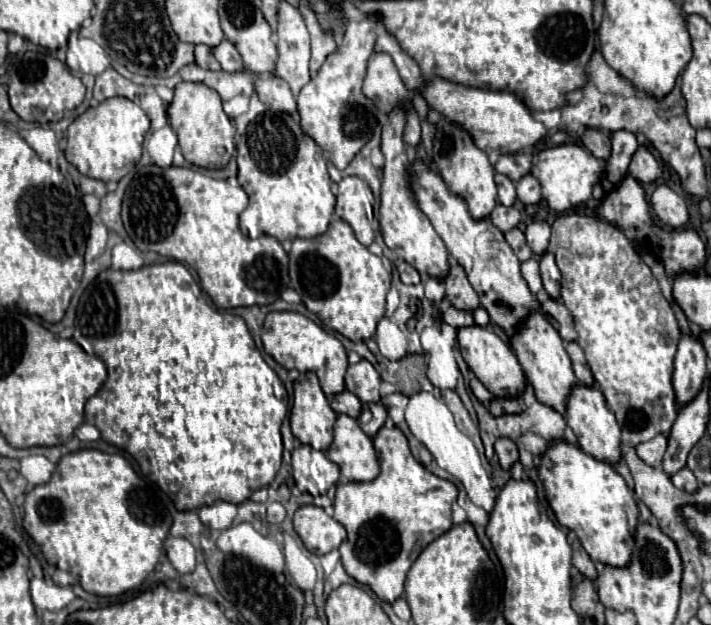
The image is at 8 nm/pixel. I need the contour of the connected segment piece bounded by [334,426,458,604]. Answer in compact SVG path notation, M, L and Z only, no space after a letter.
M384 426L374 436L374 444L380 460L378 478L356 484L356 490L348 490L348 484L338 484L334 520L348 532L346 542L340 546L344 570L356 582L370 586L380 600L392 604L404 594L406 574L420 550L452 528L450 508L456 502L458 488L432 472L428 474L410 454L408 440L398 428Z

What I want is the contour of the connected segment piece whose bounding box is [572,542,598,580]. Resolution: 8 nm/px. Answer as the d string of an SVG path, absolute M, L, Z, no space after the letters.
M578 542L574 544L574 554L572 554L572 564L590 580L596 580L598 578L598 572L596 572L596 564L590 560L590 556L584 552L582 546L578 546Z

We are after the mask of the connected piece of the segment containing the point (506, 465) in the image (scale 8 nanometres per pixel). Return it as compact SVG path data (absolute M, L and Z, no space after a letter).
M498 438L494 444L494 450L500 458L500 466L504 470L510 470L510 466L518 460L518 446L510 438Z

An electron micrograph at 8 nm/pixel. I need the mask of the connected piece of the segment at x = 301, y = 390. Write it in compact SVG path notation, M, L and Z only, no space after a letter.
M304 372L298 376L298 380L294 382L294 406L292 406L292 412L290 412L290 426L292 426L292 434L302 442L302 444L308 444L316 450L322 450L326 452L332 444L332 428L334 428L334 422L336 422L338 414L330 408L320 384L318 384L318 378L314 372Z

